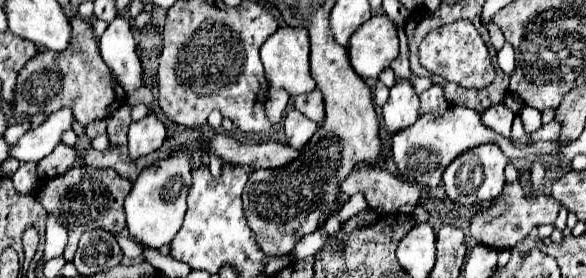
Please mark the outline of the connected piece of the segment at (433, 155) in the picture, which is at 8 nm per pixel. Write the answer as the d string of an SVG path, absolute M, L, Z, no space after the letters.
M450 106L442 116L420 116L416 120L416 124L412 124L410 128L404 128L398 134L392 134L392 154L394 154L394 162L400 170L400 176L404 176L406 180L414 180L426 188L434 188L438 186L438 182L442 180L442 172L444 168L462 152L466 152L468 148L486 144L486 142L494 142L502 148L502 152L508 156L510 162L516 162L518 158L526 158L530 154L534 156L546 156L546 154L556 154L558 152L558 144L556 142L538 142L538 144L514 144L510 140L506 140L504 136L492 132L490 128L486 128L480 122L480 114L466 108L466 106Z

